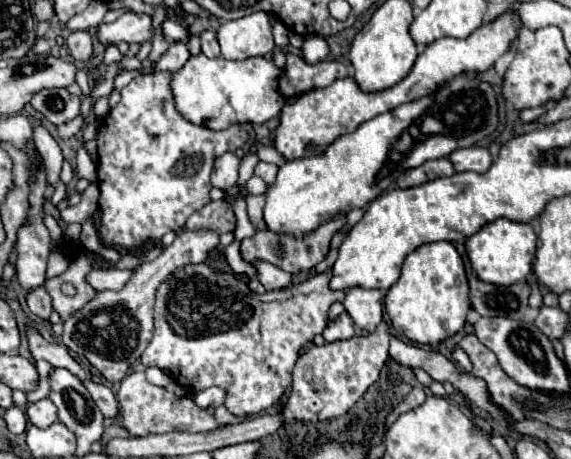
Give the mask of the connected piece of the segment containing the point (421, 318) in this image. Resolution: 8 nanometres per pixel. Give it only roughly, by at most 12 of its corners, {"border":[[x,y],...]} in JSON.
{"border":[[451,242],[405,258],[387,290],[393,328],[429,346],[461,332],[469,308]]}

